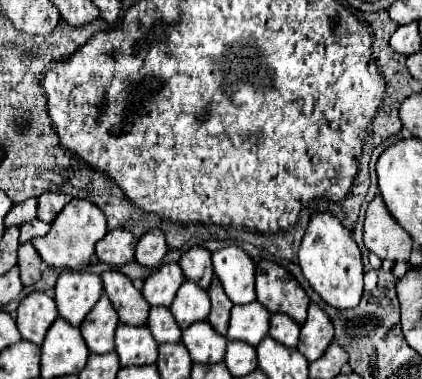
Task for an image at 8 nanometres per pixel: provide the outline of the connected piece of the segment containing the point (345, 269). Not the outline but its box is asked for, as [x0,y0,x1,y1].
[298,212,364,308]

